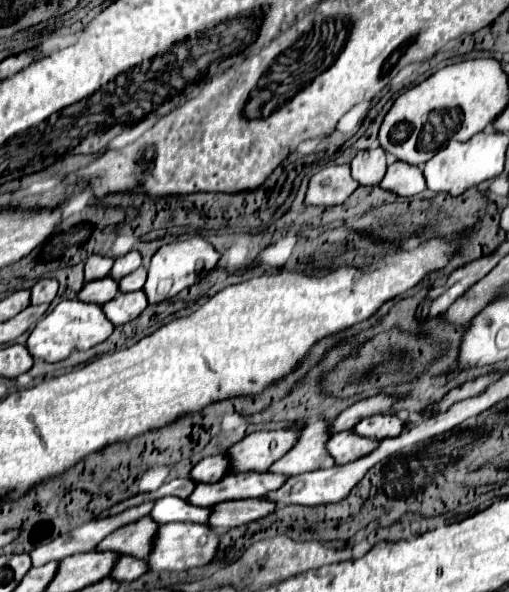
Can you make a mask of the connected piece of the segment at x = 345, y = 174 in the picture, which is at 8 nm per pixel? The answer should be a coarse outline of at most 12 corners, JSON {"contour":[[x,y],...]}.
{"contour":[[349,165],[311,177],[307,205],[341,205],[359,183]]}

